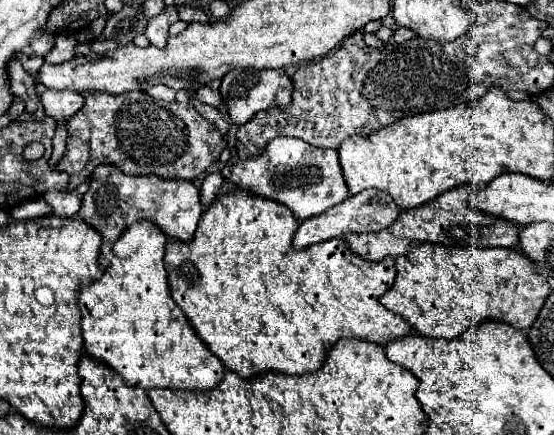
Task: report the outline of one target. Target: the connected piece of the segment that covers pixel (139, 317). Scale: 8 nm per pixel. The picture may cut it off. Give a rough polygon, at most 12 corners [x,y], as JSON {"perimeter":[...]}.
{"perimeter":[[128,227],[78,291],[84,351],[144,389],[220,383],[170,295],[166,235]]}

